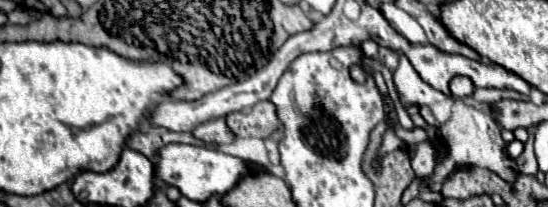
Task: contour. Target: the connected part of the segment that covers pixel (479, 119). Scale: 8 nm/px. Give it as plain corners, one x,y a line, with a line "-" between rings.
457,76
449,82
449,90
451,90
451,96
455,98
455,104
453,104
453,112
451,112
451,118
443,124
441,128
441,136
445,138
447,146
449,146
449,156
445,162
441,162
437,166
437,170
433,172
431,176
431,190
441,190
441,182
445,180
445,176
451,172
453,164
473,164
473,166
479,166
479,168
489,168
493,172
497,172
503,180
507,182
513,182
517,178
517,164
515,160
511,160
507,154
505,154
505,142
501,138
501,130
497,126
497,122
489,116
485,116
483,112
479,112
475,106
471,106
467,100
471,98
471,94
475,92
475,86
471,82
471,78
465,78
465,76

